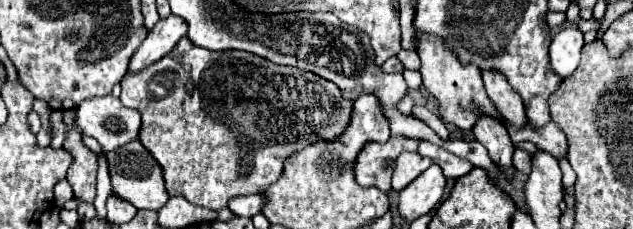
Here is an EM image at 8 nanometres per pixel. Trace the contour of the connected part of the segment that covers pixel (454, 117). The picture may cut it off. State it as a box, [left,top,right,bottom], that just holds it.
[418,36,500,130]

